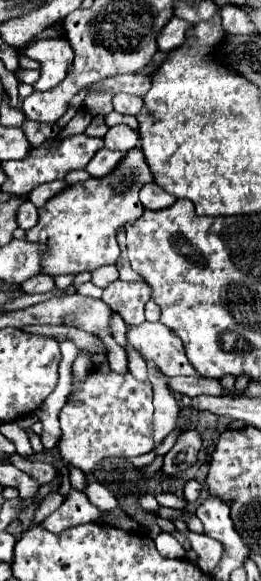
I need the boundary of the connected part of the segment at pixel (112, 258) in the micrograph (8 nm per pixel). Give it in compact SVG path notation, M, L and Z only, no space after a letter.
M139 147L125 153L113 173L101 179L87 179L59 191L39 209L39 223L27 231L27 241L39 241L49 245L49 261L45 261L45 275L65 275L95 271L103 265L113 265L119 257L119 245L115 241L117 231L127 223L135 223L143 215L139 191L143 185L153 183L151 167Z

